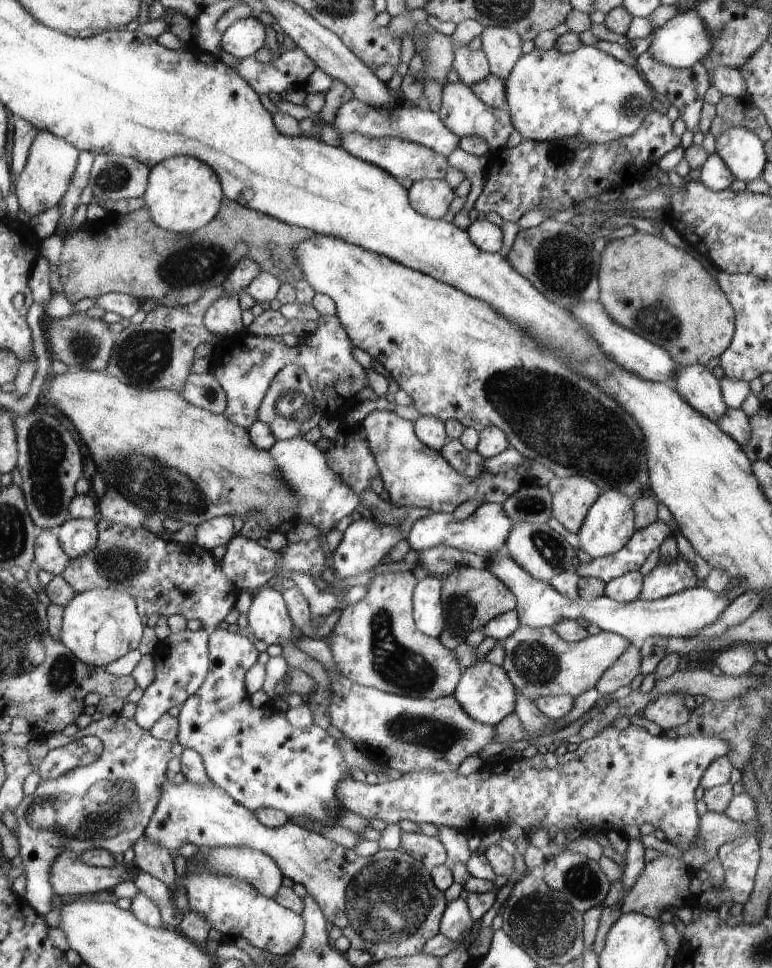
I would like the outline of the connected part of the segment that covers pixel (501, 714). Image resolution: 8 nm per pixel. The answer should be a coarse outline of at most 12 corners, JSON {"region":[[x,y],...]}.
{"region":[[484,659],[453,692],[474,720],[496,726],[518,696],[502,666]]}

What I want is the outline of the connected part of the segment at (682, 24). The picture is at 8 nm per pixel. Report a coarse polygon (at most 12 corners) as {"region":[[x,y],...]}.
{"region":[[696,11],[651,31],[647,51],[672,68],[709,56],[711,40]]}

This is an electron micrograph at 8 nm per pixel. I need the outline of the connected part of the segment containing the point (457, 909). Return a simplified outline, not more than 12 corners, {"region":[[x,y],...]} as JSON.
{"region":[[463,899],[446,903],[440,932],[459,941],[475,920]]}

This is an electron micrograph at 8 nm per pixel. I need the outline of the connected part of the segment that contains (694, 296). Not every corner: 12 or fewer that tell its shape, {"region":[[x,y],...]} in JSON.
{"region":[[650,233],[607,242],[599,301],[618,323],[705,365],[730,346],[732,302]]}

